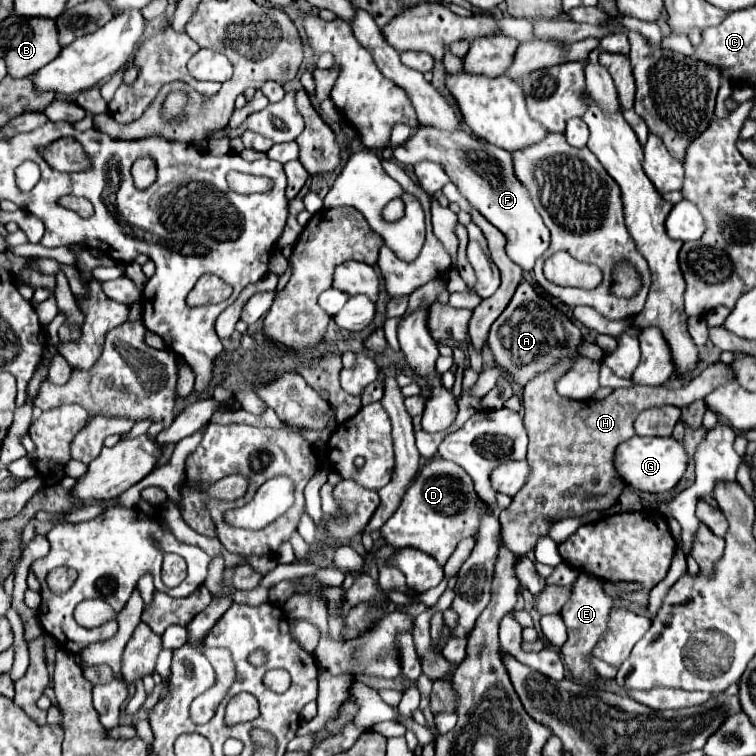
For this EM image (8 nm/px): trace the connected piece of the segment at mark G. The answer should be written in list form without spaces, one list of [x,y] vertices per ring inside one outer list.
[[[634,436],[632,440],[626,440],[618,448],[616,468],[620,468],[620,474],[624,476],[624,480],[628,480],[630,488],[648,492],[648,494],[658,494],[658,492],[672,490],[684,478],[684,472],[688,468],[688,454],[686,454],[684,442],[676,440],[672,436],[668,436],[668,438]]]

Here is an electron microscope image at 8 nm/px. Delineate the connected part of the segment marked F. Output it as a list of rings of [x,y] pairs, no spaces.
[[[420,126],[418,132],[404,144],[394,148],[394,158],[402,164],[416,164],[420,160],[432,160],[442,164],[444,172],[458,186],[460,194],[480,212],[488,222],[492,222],[506,236],[506,254],[518,264],[524,272],[530,272],[534,262],[546,252],[550,244],[550,232],[544,226],[540,214],[536,212],[528,188],[518,180],[512,166],[512,156],[506,150],[490,152],[490,168],[506,172],[504,176],[484,176],[478,170],[484,170],[478,164],[468,164],[468,134],[466,132],[440,132],[430,126]]]

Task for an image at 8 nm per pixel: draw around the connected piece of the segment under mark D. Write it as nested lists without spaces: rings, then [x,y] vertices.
[[[434,458],[418,472],[410,488],[406,490],[402,504],[392,514],[392,518],[380,528],[386,542],[394,546],[410,546],[424,550],[438,560],[440,566],[448,562],[458,542],[464,538],[474,538],[480,530],[482,516],[490,516],[494,510],[480,504],[474,490],[472,478],[456,462]]]

